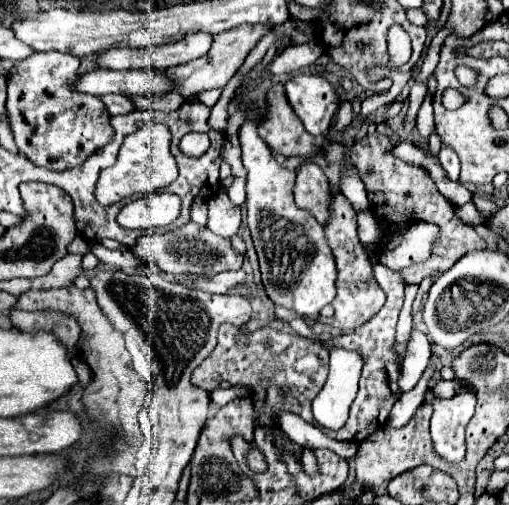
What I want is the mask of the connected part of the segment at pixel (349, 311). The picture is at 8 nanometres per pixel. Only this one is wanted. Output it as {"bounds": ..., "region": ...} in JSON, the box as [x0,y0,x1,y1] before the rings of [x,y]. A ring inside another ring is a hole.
{"bounds":[318,194,386,334],"region":[[[334,194],[332,196],[332,208],[330,208],[330,222],[324,226],[324,232],[326,232],[326,238],[328,238],[328,244],[334,252],[334,258],[336,258],[336,266],[338,266],[338,282],[336,282],[336,288],[338,288],[338,294],[332,302],[336,314],[332,318],[318,318],[318,322],[324,322],[324,324],[330,324],[334,328],[338,328],[340,332],[348,334],[352,330],[356,330],[358,326],[362,326],[368,318],[372,318],[382,306],[384,306],[384,300],[386,300],[386,294],[384,290],[376,284],[374,276],[372,276],[372,262],[368,260],[368,254],[364,252],[364,246],[362,242],[358,240],[358,230],[356,230],[356,212],[352,208],[352,204],[342,196],[342,194]]]}

